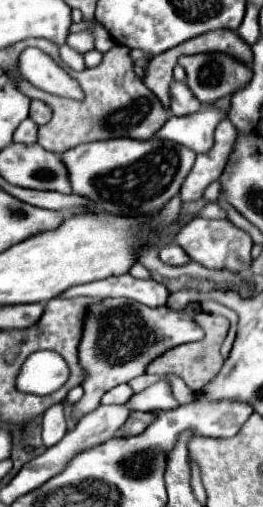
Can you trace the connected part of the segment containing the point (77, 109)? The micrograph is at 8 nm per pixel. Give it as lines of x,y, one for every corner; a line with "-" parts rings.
115,45
103,55
103,61
97,67
85,69
85,71
69,71
69,75
79,81
85,93
83,101
55,97
35,89
29,83
23,83
23,81
19,83
25,95
29,95
31,99
43,101
53,111
51,121
39,127
39,145
43,149
61,153
87,141
103,141
103,139
117,139
117,137
151,139
163,127
163,123
169,117
169,111
165,111
159,99
135,75
129,51
131,51
129,47

